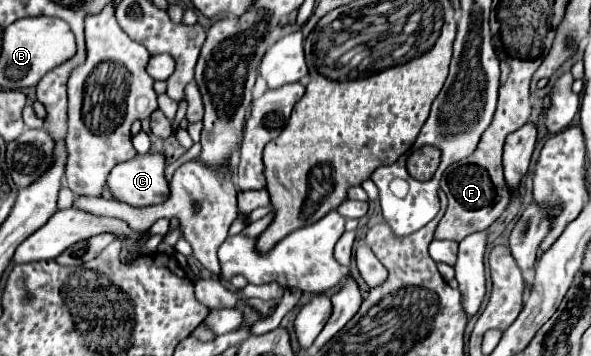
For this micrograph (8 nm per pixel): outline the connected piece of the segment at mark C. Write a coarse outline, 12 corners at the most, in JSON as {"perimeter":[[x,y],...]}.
{"perimeter":[[165,154],[117,164],[107,188],[133,208],[167,198]]}

